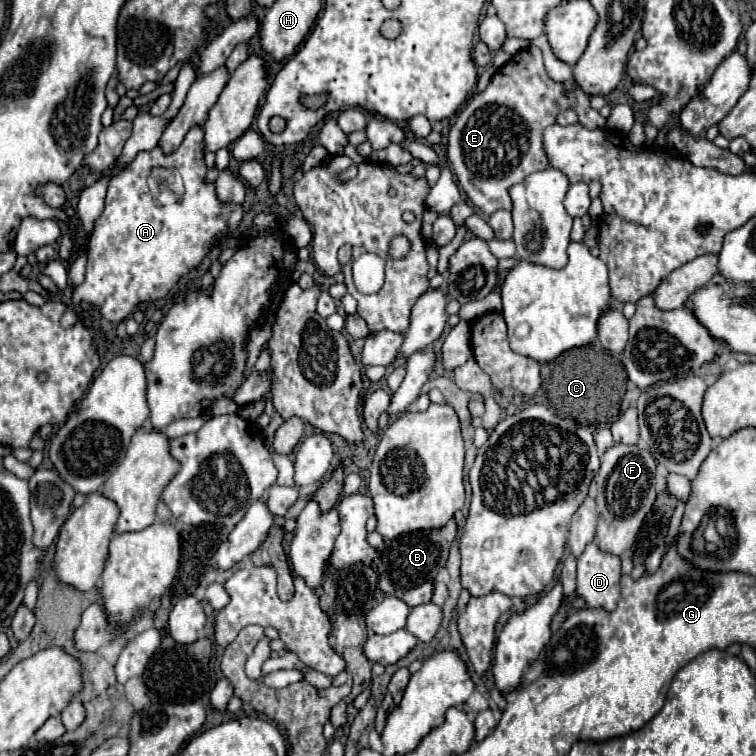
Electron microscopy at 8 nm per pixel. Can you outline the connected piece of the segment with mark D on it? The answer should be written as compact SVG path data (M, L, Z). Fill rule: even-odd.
M592 540L582 552L582 556L578 558L578 590L576 592L580 594L580 598L586 600L590 608L602 606L606 610L614 610L620 598L620 558L600 550L596 540Z

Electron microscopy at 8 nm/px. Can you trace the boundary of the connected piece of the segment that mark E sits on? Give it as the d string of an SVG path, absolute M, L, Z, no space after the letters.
M524 48L508 64L504 64L490 80L488 88L470 98L470 102L464 106L464 110L456 116L450 132L448 132L448 146L446 146L446 156L448 162L452 164L452 170L456 174L458 186L466 192L468 200L476 210L482 214L490 216L496 210L510 210L512 200L510 200L510 186L522 182L532 172L544 170L548 166L546 162L546 152L542 150L542 130L550 124L556 122L556 114L560 110L572 108L574 106L574 94L564 96L562 94L562 84L554 82L542 62L542 52L540 48Z

